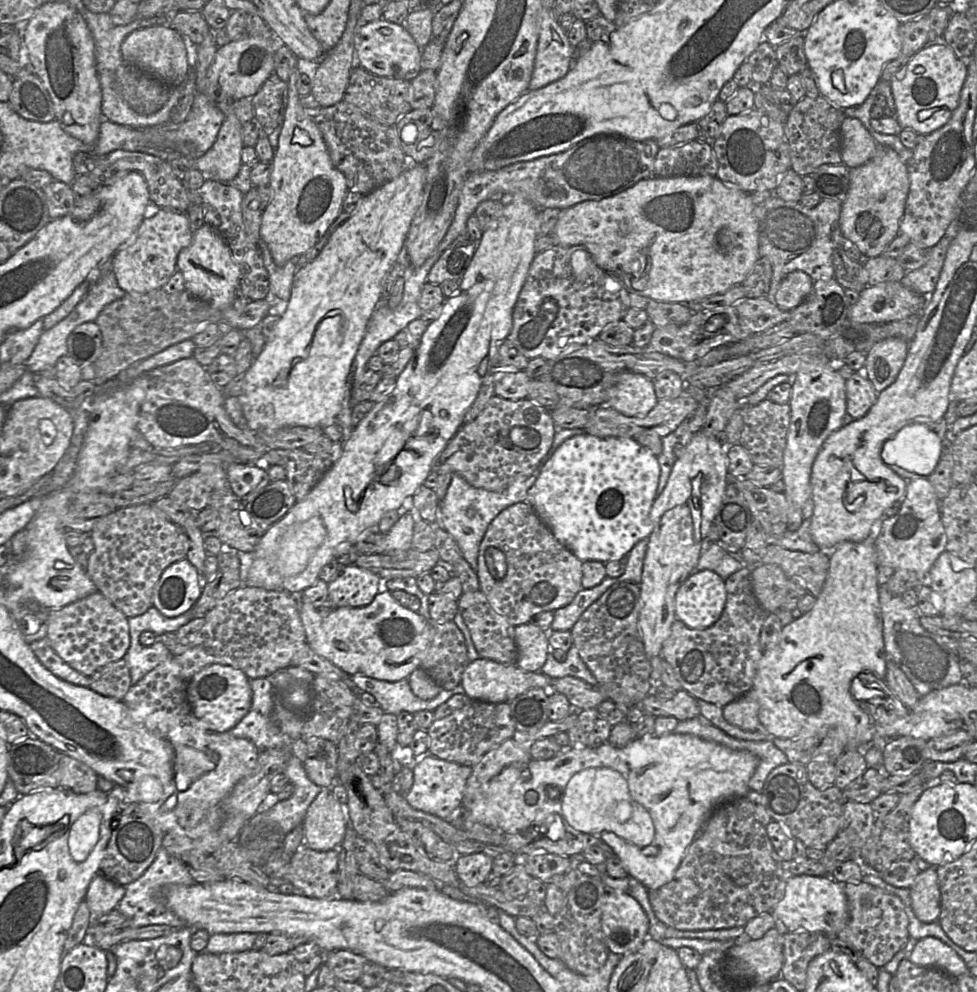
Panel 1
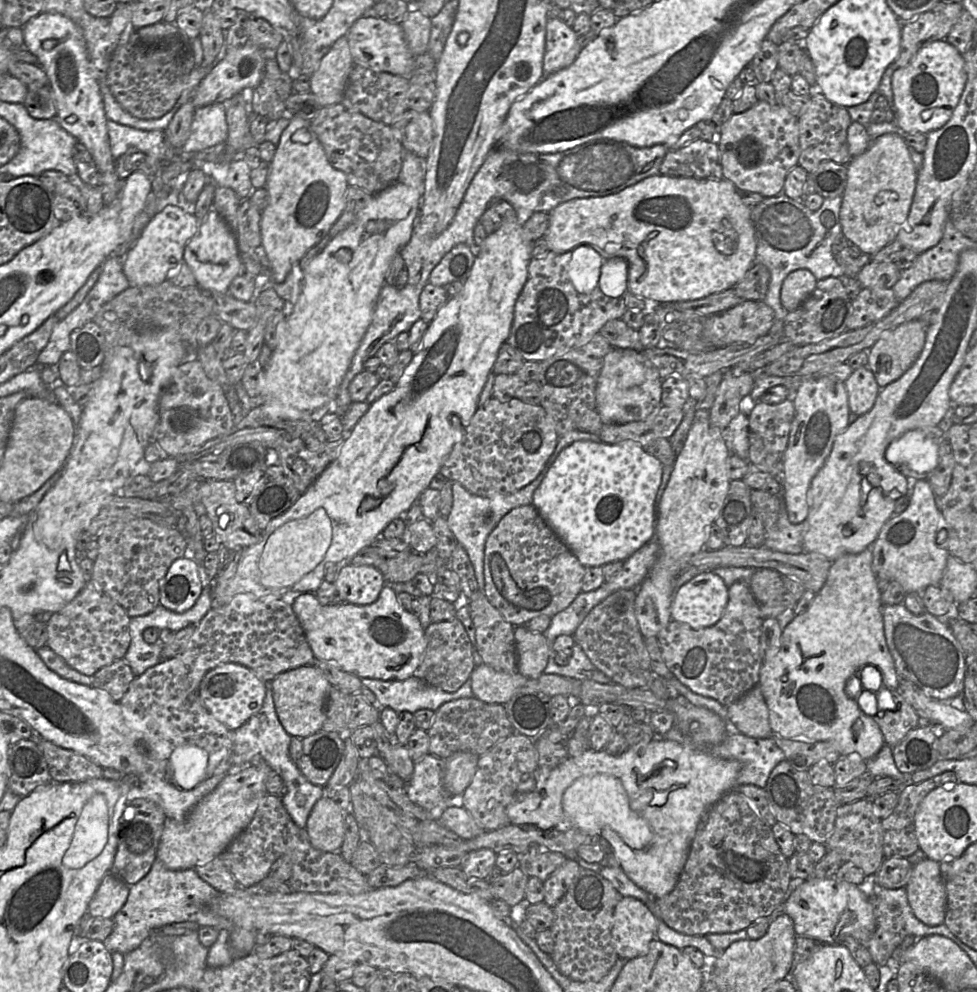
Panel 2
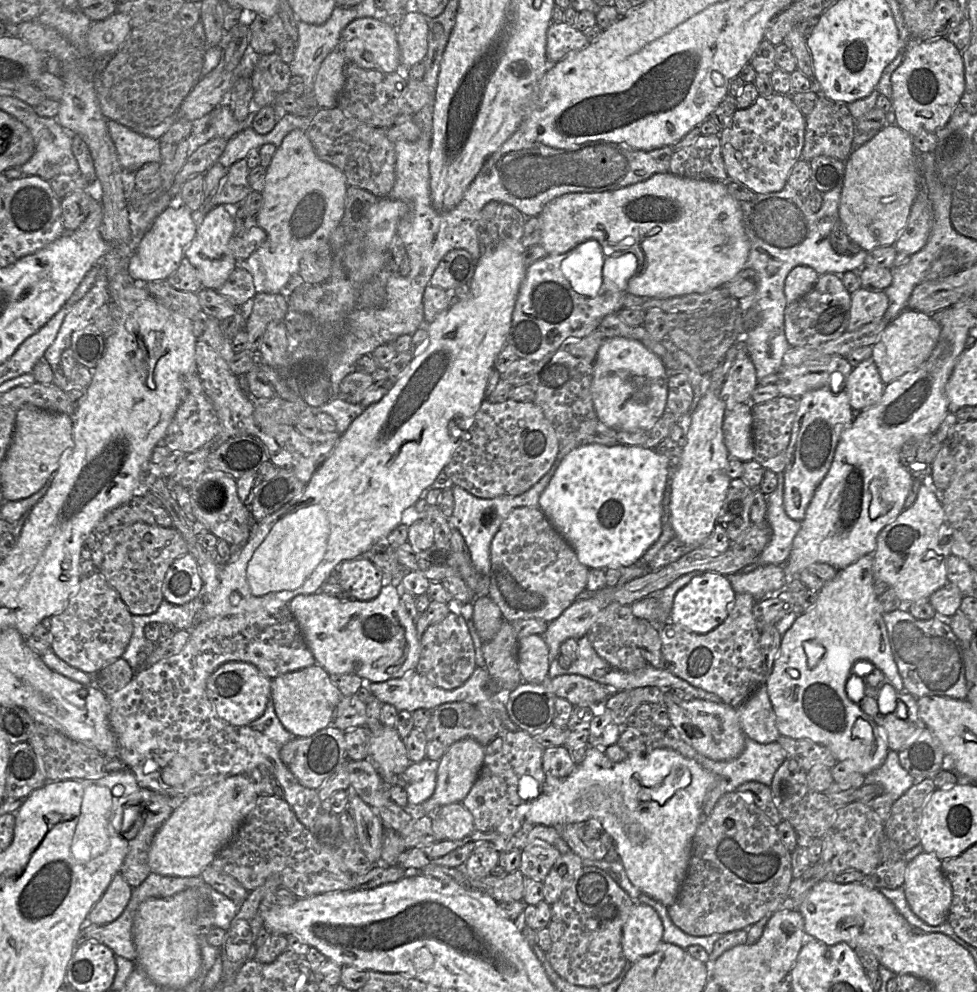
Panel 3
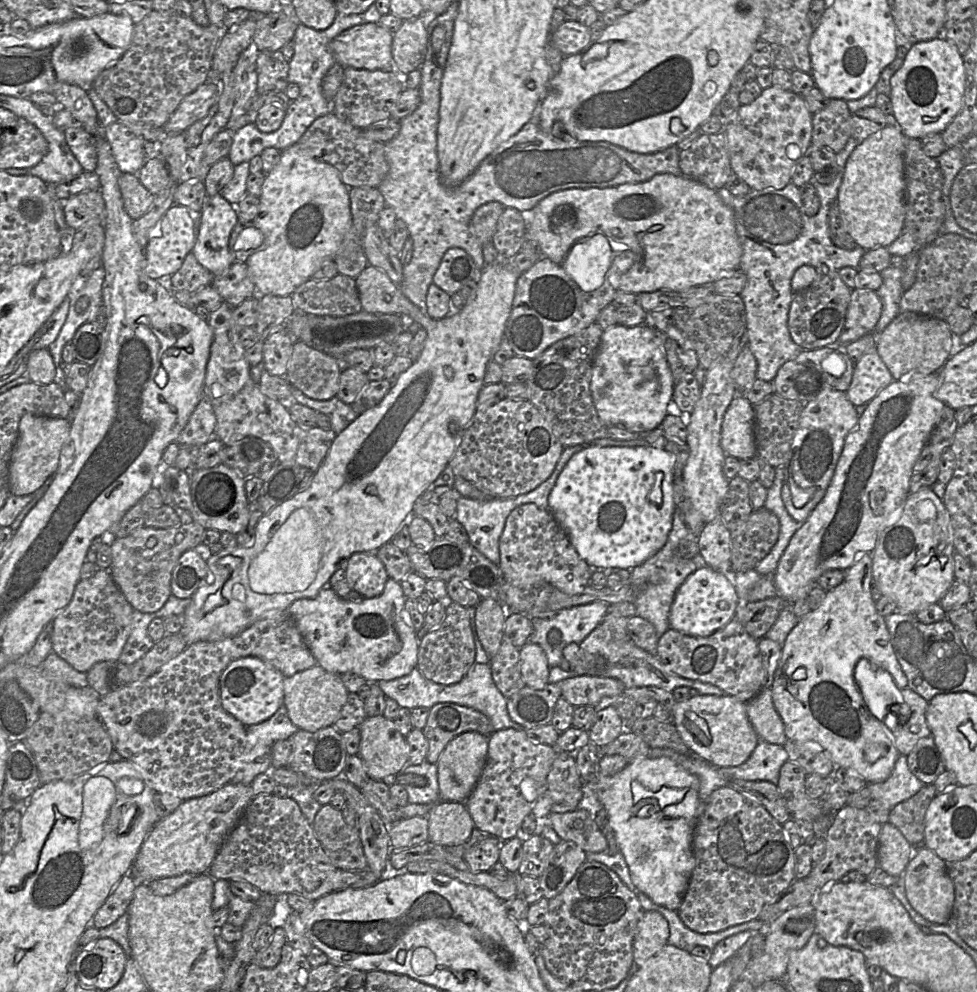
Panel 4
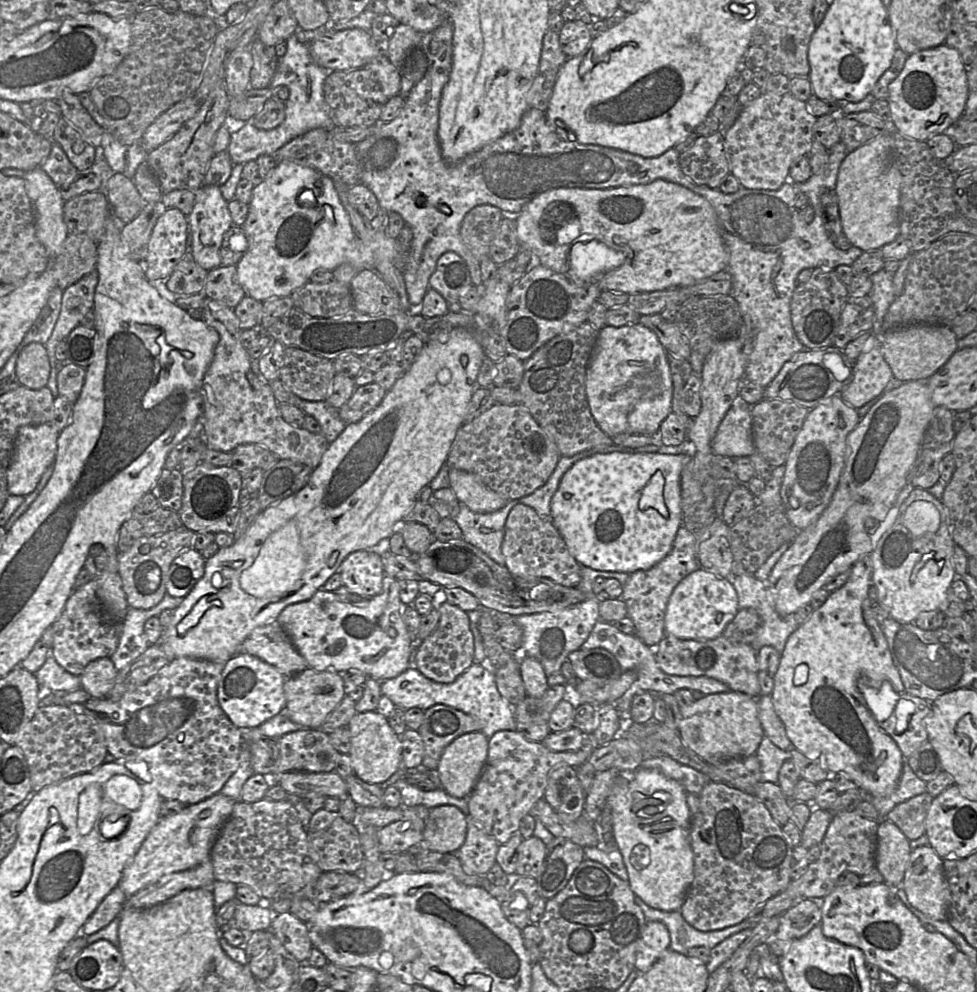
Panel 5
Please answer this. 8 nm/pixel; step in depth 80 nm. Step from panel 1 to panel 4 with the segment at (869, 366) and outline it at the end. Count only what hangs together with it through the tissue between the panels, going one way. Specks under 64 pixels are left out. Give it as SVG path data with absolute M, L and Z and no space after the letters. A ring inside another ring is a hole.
M913 312L899 313L885 330L876 336L876 350L895 381L905 381L911 374L938 373L952 356L954 334L945 320Z

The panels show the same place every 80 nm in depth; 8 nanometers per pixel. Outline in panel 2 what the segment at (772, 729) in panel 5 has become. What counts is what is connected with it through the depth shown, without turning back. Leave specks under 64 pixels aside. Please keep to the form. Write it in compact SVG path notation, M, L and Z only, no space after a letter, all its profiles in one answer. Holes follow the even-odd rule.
M759 686L727 706L727 714L739 732L747 737L765 739L773 734L768 707Z

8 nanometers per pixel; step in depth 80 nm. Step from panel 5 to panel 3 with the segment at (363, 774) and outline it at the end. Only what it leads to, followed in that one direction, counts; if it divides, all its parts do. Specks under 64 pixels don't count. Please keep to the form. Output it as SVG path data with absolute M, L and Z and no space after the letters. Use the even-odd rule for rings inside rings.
M382 726L379 731L372 731L369 758L378 771L401 775L410 764L404 740L396 728Z

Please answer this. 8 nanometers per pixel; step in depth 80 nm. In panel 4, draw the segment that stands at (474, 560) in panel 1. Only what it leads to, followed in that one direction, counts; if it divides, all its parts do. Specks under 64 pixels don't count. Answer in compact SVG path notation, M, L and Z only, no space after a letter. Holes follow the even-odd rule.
M583 443L565 447L561 453L561 456L555 466L553 473L549 476L549 478L547 478L539 486L537 486L535 489L528 493L514 497L493 497L485 499L474 499L465 496L460 496L457 501L457 509L454 518L458 520L461 523L461 525L465 528L469 537L469 542L489 560L499 565L499 539L503 532L508 515L515 507L525 503L534 503L540 509L548 510L548 497L556 483L559 474L571 458L571 456L581 451L582 449L589 447L589 445L587 444L588 443Z

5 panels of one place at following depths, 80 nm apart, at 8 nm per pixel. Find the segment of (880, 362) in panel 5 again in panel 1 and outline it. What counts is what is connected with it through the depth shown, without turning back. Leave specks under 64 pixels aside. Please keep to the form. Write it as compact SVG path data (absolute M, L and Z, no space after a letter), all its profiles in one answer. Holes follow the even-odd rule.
M855 372L846 380L846 412L855 420L867 414L877 397L873 384L862 372Z

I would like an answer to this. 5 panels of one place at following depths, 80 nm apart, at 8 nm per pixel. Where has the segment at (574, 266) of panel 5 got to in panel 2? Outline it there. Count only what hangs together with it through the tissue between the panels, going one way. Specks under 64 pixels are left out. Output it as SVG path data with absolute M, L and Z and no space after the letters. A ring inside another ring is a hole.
M579 245L572 250L569 262L569 276L575 289L590 293L600 280L604 259L589 245Z

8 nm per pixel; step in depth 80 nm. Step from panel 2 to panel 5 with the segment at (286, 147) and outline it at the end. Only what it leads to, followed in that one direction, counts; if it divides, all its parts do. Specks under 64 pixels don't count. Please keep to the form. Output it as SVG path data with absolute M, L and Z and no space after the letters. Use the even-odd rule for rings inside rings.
M288 160L278 161L262 183L254 187L248 208L248 216L241 227L249 249L236 265L236 275L246 296L258 301L290 296L310 281L318 269L333 271L343 263L350 263L359 270L376 271L378 263L389 261L403 272L406 265L407 253L385 230L375 230L370 241L356 235L334 181L317 169ZM305 189L314 192L315 206L308 202L300 204L299 196ZM325 205L333 209L334 222L326 219Z

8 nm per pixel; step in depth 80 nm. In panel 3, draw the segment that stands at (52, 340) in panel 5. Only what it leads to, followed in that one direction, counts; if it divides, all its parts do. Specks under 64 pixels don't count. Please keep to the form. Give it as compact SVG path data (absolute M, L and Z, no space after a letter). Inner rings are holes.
M102 266L90 290L67 312L54 342L43 355L52 370L59 368L62 353L71 348L72 334L93 323L96 312L109 300L108 279L105 267Z

